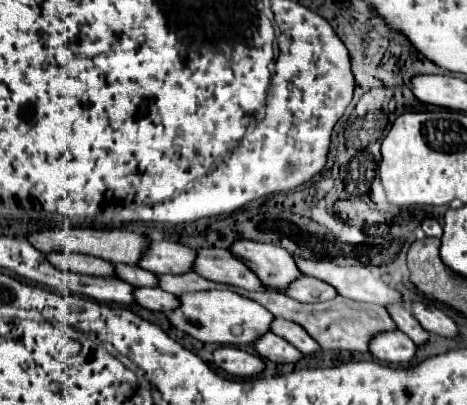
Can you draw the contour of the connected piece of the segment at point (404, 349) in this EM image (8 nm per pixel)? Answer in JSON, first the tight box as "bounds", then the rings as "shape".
{"bounds":[370,331,416,365],"shape":[[[386,331],[372,339],[370,353],[384,363],[408,365],[416,357],[416,345],[402,331]]]}

